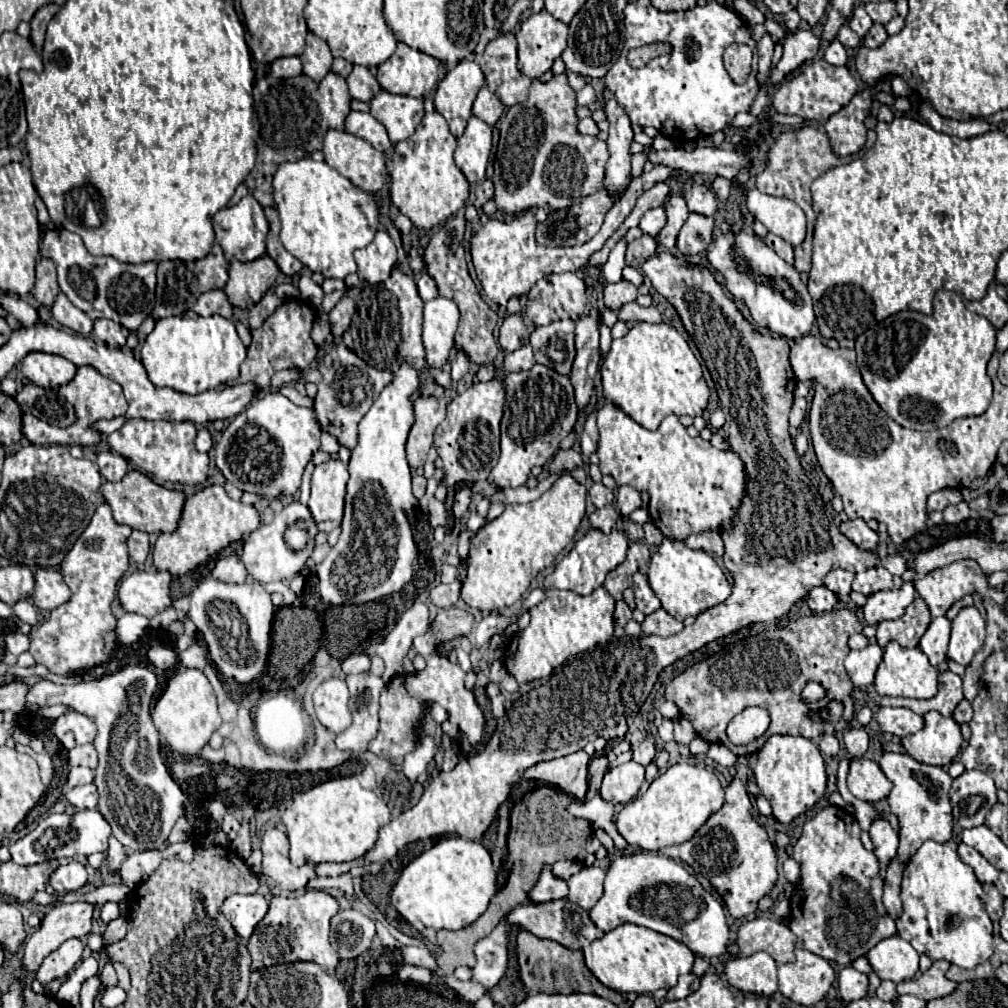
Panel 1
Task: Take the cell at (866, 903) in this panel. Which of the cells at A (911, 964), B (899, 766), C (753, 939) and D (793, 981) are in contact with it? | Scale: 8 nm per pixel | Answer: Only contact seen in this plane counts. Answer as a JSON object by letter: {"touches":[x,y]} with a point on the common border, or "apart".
{"A":{"touches":[879,941]},"B":{"touches":[884,905]},"C":{"touches":[794,935]},"D":{"touches":[813,953]}}

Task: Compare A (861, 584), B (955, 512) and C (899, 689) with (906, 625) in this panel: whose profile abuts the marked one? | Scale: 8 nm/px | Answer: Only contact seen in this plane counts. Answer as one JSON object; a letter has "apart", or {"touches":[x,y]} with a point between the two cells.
{"A":"apart","B":"apart","C":{"touches":[900,645]}}

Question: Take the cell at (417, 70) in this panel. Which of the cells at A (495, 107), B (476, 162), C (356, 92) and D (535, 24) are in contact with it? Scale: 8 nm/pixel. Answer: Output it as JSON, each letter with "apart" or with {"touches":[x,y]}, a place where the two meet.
{"A":"apart","B":"apart","C":{"touches":[377,81]},"D":"apart"}

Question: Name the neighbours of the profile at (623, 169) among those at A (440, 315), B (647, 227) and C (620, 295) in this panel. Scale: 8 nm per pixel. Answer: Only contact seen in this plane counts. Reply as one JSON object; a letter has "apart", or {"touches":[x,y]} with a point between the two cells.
{"A":"apart","B":"apart","C":"apart"}

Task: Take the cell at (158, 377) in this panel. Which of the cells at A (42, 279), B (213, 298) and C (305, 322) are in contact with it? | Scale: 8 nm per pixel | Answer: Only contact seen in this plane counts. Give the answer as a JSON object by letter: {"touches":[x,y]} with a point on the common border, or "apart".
{"A":"apart","B":{"touches":[212,315]},"C":{"touches":[243,362]}}

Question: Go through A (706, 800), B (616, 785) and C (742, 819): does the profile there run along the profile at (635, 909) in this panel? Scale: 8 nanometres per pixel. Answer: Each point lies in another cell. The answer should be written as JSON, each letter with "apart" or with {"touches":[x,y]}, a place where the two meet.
{"A":{"touches":[650,851]},"B":"apart","C":{"touches":[725,909]}}

